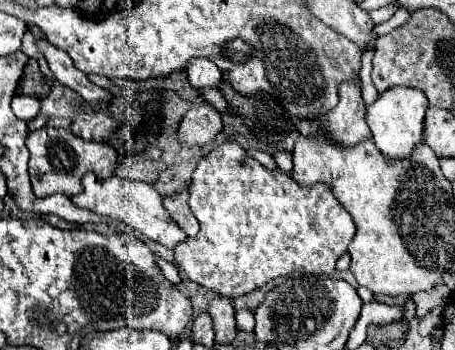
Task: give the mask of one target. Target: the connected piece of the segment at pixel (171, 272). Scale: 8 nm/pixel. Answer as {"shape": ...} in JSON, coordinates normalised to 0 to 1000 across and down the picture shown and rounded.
{"shape":[[[341,734],[341,746],[345,746],[345,757],[349,757],[349,769],[358,774],[358,786],[376,803],[376,809],[393,809],[398,803],[398,786],[393,786],[393,769],[380,757],[380,751],[371,751],[371,746],[363,746],[363,740],[354,740],[354,734]]]}

